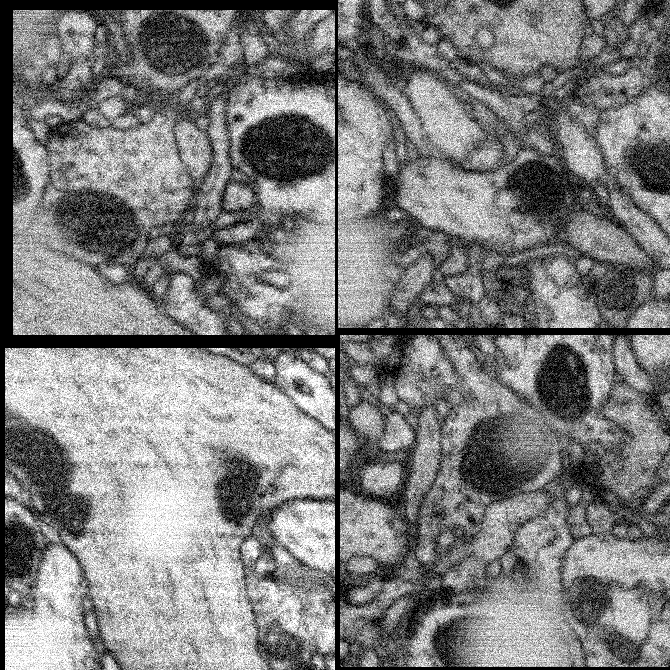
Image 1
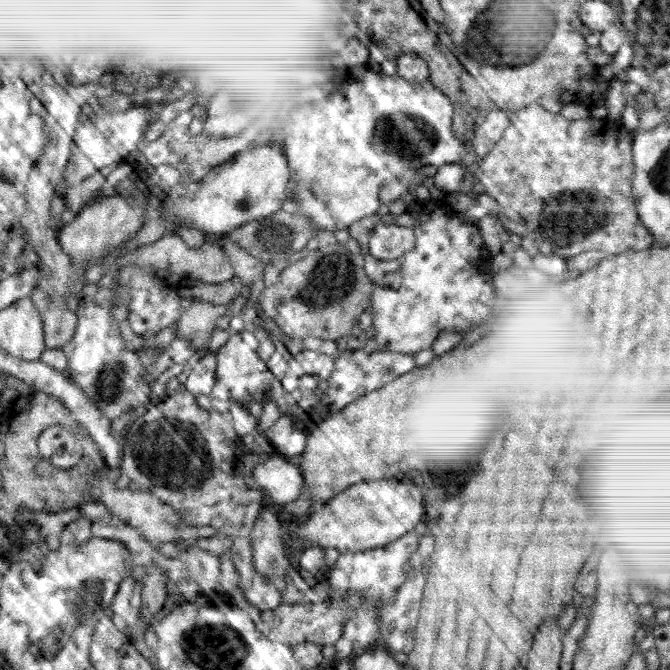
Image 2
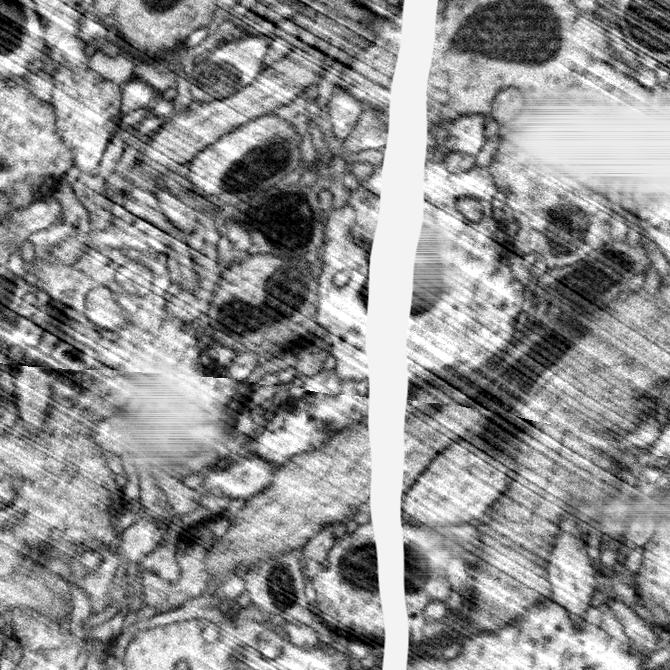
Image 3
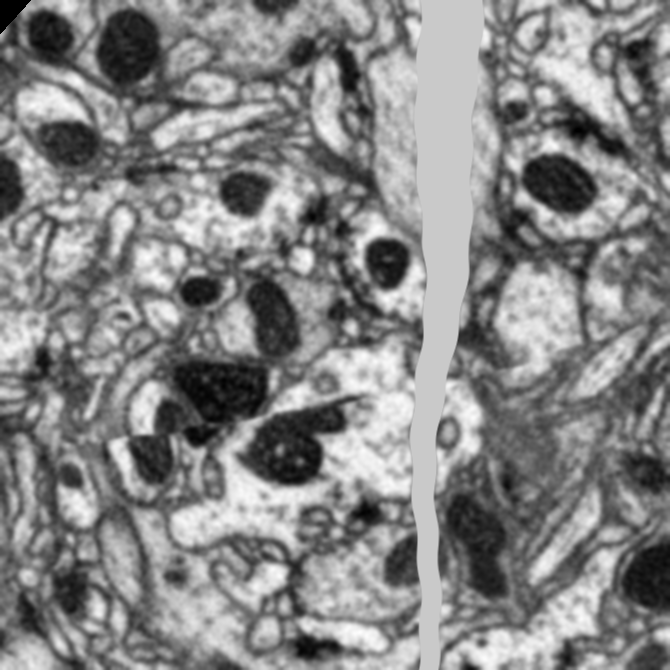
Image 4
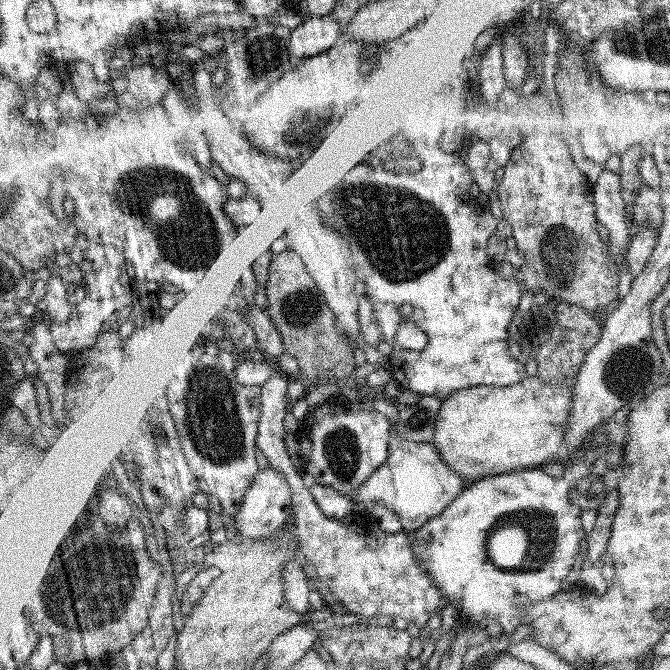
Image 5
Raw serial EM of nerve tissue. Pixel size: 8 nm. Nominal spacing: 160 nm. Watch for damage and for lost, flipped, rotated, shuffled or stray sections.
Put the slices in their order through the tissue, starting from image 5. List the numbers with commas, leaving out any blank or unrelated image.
5, 4, 3, 2, 1

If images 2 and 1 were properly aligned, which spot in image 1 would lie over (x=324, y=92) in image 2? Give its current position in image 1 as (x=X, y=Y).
(x=347, y=84)

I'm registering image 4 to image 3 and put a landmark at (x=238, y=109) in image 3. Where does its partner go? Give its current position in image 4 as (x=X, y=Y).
(x=101, y=455)

